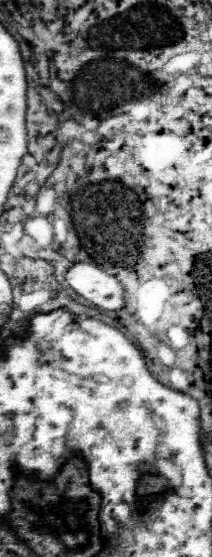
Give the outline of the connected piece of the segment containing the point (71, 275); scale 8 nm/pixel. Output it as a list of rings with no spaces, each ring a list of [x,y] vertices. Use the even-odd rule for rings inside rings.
[[[90,262],[72,264],[66,272],[66,282],[100,310],[124,308],[124,286]]]

